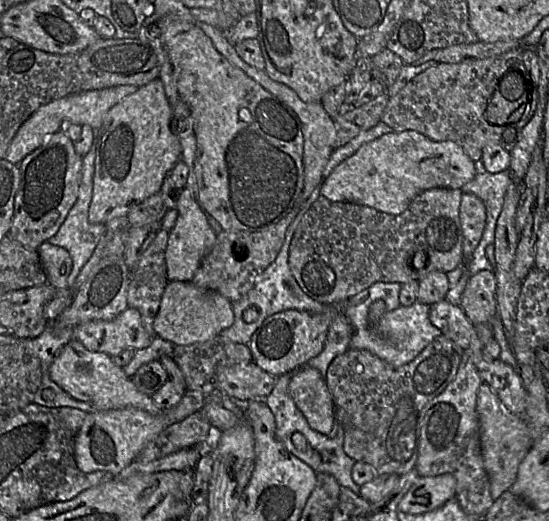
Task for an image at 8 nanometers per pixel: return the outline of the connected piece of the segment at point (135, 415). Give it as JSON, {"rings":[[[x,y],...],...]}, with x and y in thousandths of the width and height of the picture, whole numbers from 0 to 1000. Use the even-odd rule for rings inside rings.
{"rings":[[[341,750],[324,777],[310,789],[277,797],[250,783],[220,783],[164,793],[146,820],[135,858],[142,898],[155,906],[197,904],[213,912],[231,893],[250,881],[259,862],[291,829],[310,816],[330,810],[366,789],[372,756]]]}

